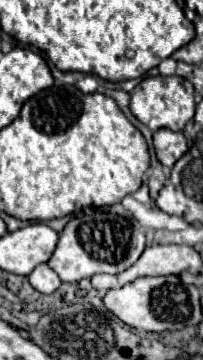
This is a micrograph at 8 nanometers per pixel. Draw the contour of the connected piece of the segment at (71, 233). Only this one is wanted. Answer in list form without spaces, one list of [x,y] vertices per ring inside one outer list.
[[[95,210],[93,214],[75,216],[67,222],[65,230],[59,234],[57,248],[49,258],[49,266],[57,272],[63,282],[79,282],[83,278],[91,278],[99,272],[119,274],[133,266],[145,250],[145,234],[131,220],[107,212]]]

